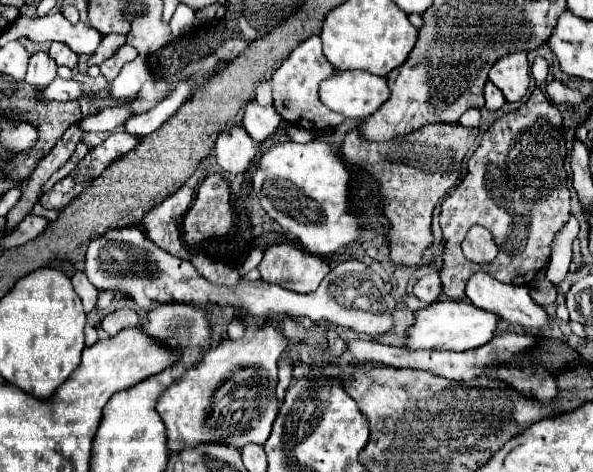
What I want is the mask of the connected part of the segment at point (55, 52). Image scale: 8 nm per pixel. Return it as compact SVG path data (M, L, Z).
M53 43L51 49L49 49L49 55L57 61L57 65L67 65L67 67L75 67L77 65L77 53L73 53L71 49L67 49L67 45L59 45L59 43Z

